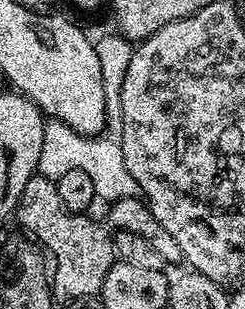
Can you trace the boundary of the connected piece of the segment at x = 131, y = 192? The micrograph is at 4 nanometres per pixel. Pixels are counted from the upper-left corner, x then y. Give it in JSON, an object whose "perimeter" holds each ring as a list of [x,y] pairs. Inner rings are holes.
{"perimeter":[[[119,32],[104,34],[94,42],[98,52],[98,64],[102,64],[102,84],[106,92],[105,128],[97,135],[87,135],[74,132],[64,122],[49,121],[43,132],[41,155],[37,164],[37,173],[52,181],[60,179],[63,173],[78,170],[86,173],[93,182],[97,199],[106,200],[111,204],[120,198],[135,197],[140,185],[134,176],[130,175],[122,157],[122,80],[126,76],[126,68],[130,68],[133,43]]]}

